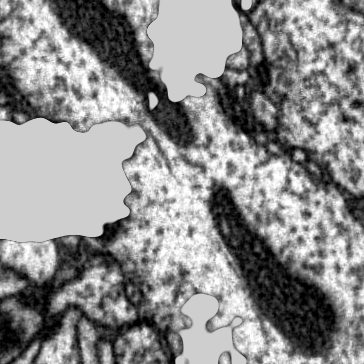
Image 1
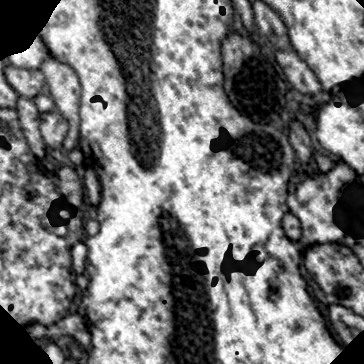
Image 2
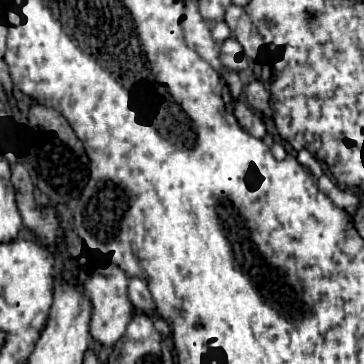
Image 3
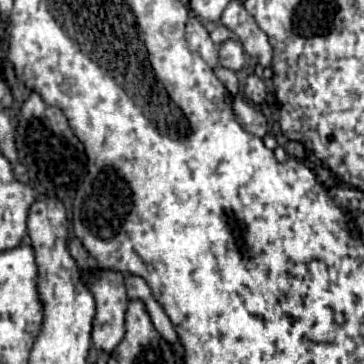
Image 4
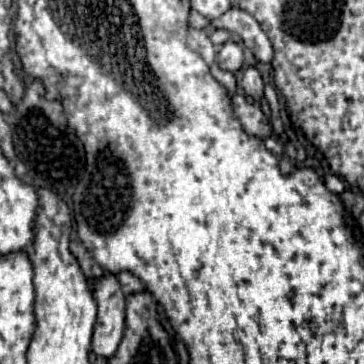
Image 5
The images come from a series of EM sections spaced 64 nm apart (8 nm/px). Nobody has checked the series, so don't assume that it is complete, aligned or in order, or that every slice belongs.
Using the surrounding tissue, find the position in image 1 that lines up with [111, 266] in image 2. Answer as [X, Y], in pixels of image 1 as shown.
[291, 191]

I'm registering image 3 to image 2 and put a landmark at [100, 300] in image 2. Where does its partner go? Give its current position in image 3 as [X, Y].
[323, 207]

